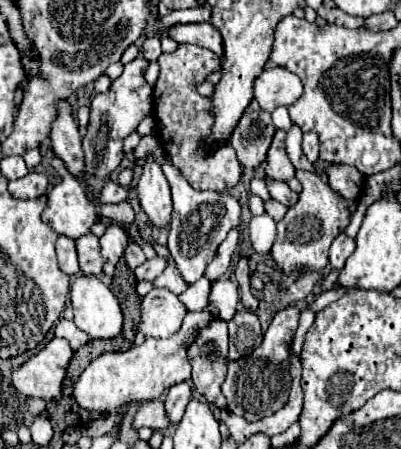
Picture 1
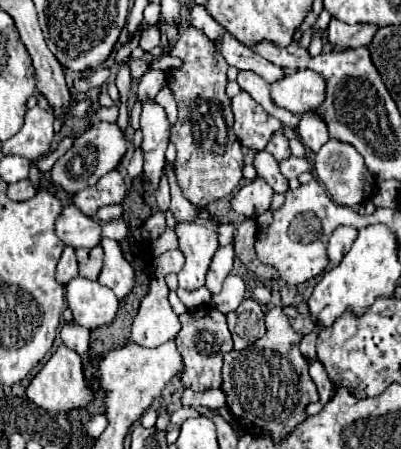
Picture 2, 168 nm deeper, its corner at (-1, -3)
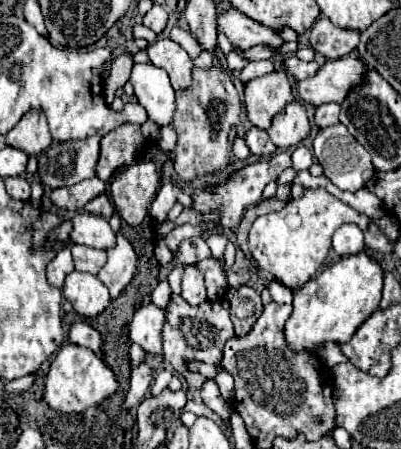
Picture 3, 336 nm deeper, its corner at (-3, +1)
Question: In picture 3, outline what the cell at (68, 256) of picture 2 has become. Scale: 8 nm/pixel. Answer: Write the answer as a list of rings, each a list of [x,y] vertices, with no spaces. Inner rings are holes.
[[[67,245],[65,249],[61,249],[57,253],[57,257],[49,263],[47,267],[47,281],[55,287],[63,287],[65,277],[73,271],[73,255],[71,255],[71,247]]]

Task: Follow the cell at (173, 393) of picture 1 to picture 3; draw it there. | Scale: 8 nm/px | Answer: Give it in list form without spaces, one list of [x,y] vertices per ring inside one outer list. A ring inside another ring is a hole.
[[[221,371],[215,379],[213,379],[221,391],[221,397],[225,401],[231,401],[235,397],[235,391],[233,391],[233,377],[227,373],[227,371]]]

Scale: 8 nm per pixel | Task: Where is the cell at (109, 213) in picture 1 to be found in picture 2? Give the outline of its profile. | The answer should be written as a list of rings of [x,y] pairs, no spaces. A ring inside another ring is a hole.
[[[105,205],[101,209],[97,209],[95,217],[101,221],[101,223],[107,223],[107,221],[113,221],[113,219],[119,219],[123,213],[121,205]]]

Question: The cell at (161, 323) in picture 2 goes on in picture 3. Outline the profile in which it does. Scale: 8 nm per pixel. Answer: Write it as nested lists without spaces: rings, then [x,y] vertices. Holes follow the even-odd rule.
[[[153,303],[139,307],[133,315],[131,325],[129,325],[131,341],[141,345],[147,353],[159,355],[163,351],[161,333],[163,333],[165,321],[167,321],[165,309],[153,305]]]

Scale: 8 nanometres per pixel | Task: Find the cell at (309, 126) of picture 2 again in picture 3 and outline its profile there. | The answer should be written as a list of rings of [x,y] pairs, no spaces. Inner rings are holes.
[[[327,103],[327,105],[319,105],[315,109],[315,115],[313,115],[313,125],[317,129],[325,129],[325,127],[331,127],[331,125],[337,125],[339,123],[339,105],[337,103]]]

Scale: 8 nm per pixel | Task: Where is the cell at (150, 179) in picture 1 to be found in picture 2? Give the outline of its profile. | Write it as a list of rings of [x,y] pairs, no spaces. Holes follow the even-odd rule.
[[[145,99],[141,111],[141,131],[143,131],[143,153],[145,153],[145,179],[155,187],[159,183],[161,169],[165,167],[165,149],[169,143],[171,123],[165,109],[155,103],[155,99]]]

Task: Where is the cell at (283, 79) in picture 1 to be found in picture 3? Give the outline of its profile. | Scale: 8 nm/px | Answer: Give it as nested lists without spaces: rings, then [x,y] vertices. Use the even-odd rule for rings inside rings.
[[[341,57],[335,61],[327,61],[319,67],[313,77],[299,81],[297,95],[307,105],[323,105],[323,103],[341,103],[351,87],[363,81],[365,63],[355,57]]]

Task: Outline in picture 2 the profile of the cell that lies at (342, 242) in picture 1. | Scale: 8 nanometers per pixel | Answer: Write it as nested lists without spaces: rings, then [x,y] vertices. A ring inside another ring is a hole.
[[[337,227],[333,231],[327,245],[327,255],[329,255],[331,265],[341,263],[341,257],[345,257],[345,253],[349,251],[349,245],[353,245],[355,239],[357,239],[357,229],[353,227]]]

